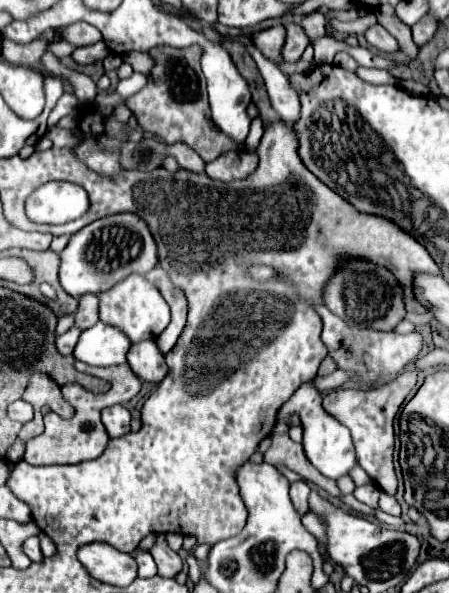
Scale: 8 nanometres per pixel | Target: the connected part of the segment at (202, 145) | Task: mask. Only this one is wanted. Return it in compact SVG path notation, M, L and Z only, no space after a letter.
M156 47L148 55L154 59L154 67L148 75L148 83L134 97L126 101L130 111L142 129L162 137L166 143L186 143L204 161L214 161L218 155L236 149L236 145L214 127L208 111L208 95L204 75L200 71L200 49L198 47Z

